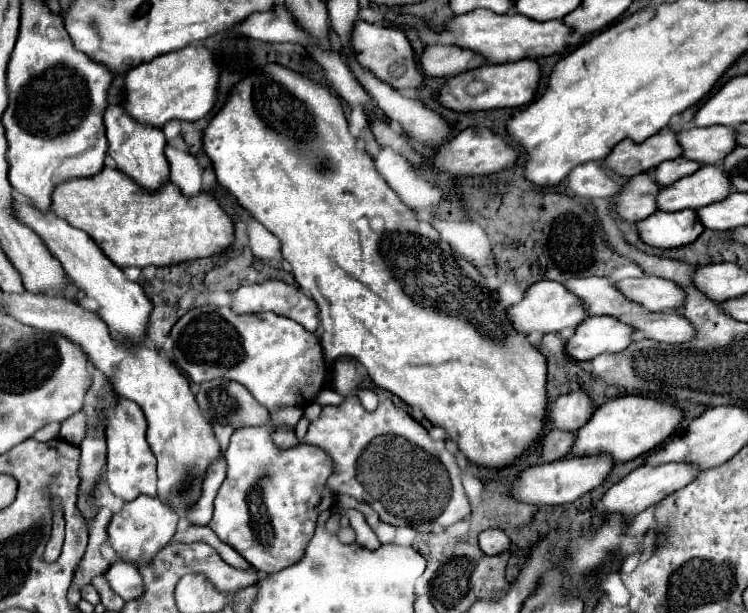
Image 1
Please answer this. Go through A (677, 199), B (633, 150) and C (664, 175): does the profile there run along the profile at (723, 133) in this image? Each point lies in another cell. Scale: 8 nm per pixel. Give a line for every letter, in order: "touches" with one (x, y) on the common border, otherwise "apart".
A: touches (709, 164)
B: touches (679, 143)
C: touches (691, 159)

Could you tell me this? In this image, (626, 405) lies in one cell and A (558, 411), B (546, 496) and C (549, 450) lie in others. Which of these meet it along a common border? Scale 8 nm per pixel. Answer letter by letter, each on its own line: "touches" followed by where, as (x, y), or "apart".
A: touches (585, 422)
B: touches (594, 455)
C: touches (572, 445)

